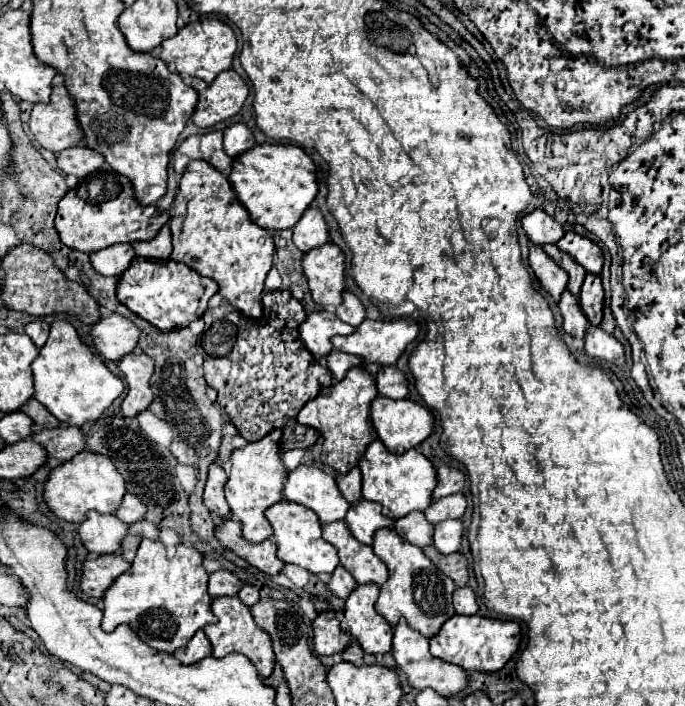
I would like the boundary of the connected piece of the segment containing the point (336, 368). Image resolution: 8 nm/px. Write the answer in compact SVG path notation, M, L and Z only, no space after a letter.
M329 351L329 355L325 357L327 361L327 369L333 373L333 377L337 381L341 381L347 373L347 369L351 369L353 365L359 365L359 361L351 361L351 359L343 359L343 353L341 351Z

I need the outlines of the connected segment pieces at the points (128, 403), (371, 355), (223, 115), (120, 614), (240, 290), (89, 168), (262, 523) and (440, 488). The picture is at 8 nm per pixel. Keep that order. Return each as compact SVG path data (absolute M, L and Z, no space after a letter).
M133 351L121 357L117 367L123 373L129 387L127 397L121 403L121 413L125 417L135 417L139 411L147 409L149 403L153 401L153 393L149 389L149 377L153 373L153 359L147 357L145 353Z
M365 319L351 335L335 335L331 343L343 353L353 353L365 361L395 363L405 341L405 347L417 337L419 325L411 319L371 321Z
M233 69L217 75L213 83L193 79L191 87L199 93L199 101L191 117L197 127L213 127L219 121L233 117L249 93L245 81Z
M143 539L137 549L137 557L129 571L125 571L103 595L103 629L113 631L119 623L127 623L135 633L141 627L141 641L157 651L173 655L179 647L187 645L195 631L203 629L209 623L215 623L217 617L211 613L211 597L207 593L207 571L201 565L203 555L195 547L185 547L183 543L175 545L175 555L169 557L167 547L161 541Z
M191 161L179 181L174 205L178 213L185 213L185 221L181 235L175 241L171 259L185 263L199 275L211 277L219 285L217 293L225 301L229 301L245 317L259 319L263 315L263 281L271 269L275 247L267 231L251 221L247 209L233 193L227 177L205 161Z
M71 147L71 149L63 149L61 153L57 153L59 169L79 179L97 171L103 165L103 161L105 159L97 151L91 151L87 147Z
M273 429L257 443L247 443L241 449L231 453L231 467L225 483L225 497L231 507L231 515L241 523L243 537L253 543L261 543L273 535L273 529L265 517L265 509L281 501L283 497L283 481L287 469L281 465L281 449L279 449L281 429Z
M439 467L437 469L437 487L433 489L433 499L441 499L453 495L465 487L465 475L455 467Z

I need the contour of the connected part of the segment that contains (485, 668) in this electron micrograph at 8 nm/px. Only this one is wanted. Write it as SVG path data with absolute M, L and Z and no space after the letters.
M459 587L453 591L453 607L455 607L455 613L459 615L453 615L449 621L445 621L437 637L429 639L433 657L439 657L447 663L455 663L465 671L481 671L481 673L499 671L511 659L511 655L519 649L519 643L521 643L519 625L515 621L501 621L501 619L497 621L497 619L475 615L477 601L471 587Z

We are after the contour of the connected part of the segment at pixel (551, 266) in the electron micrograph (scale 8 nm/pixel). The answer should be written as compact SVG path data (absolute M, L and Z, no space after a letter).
M531 247L529 249L529 265L535 273L535 277L539 279L541 287L553 297L553 301L561 299L561 293L567 289L567 273L557 267L543 249L539 247Z

